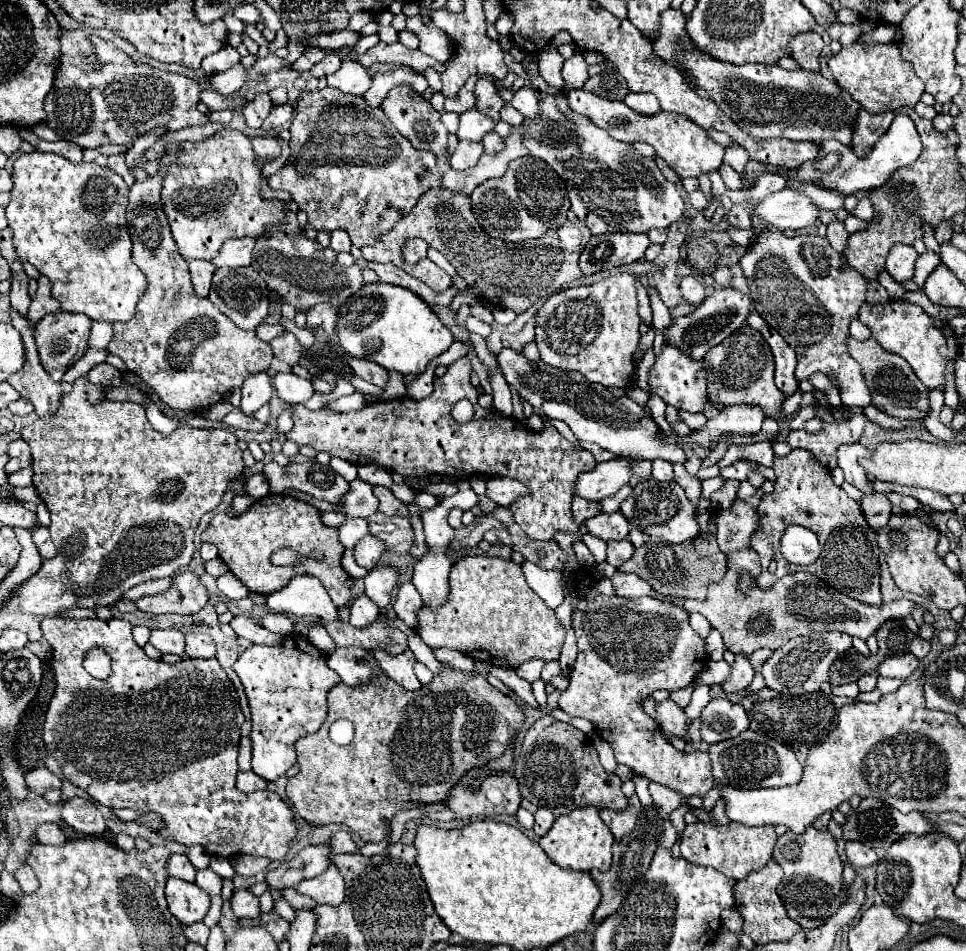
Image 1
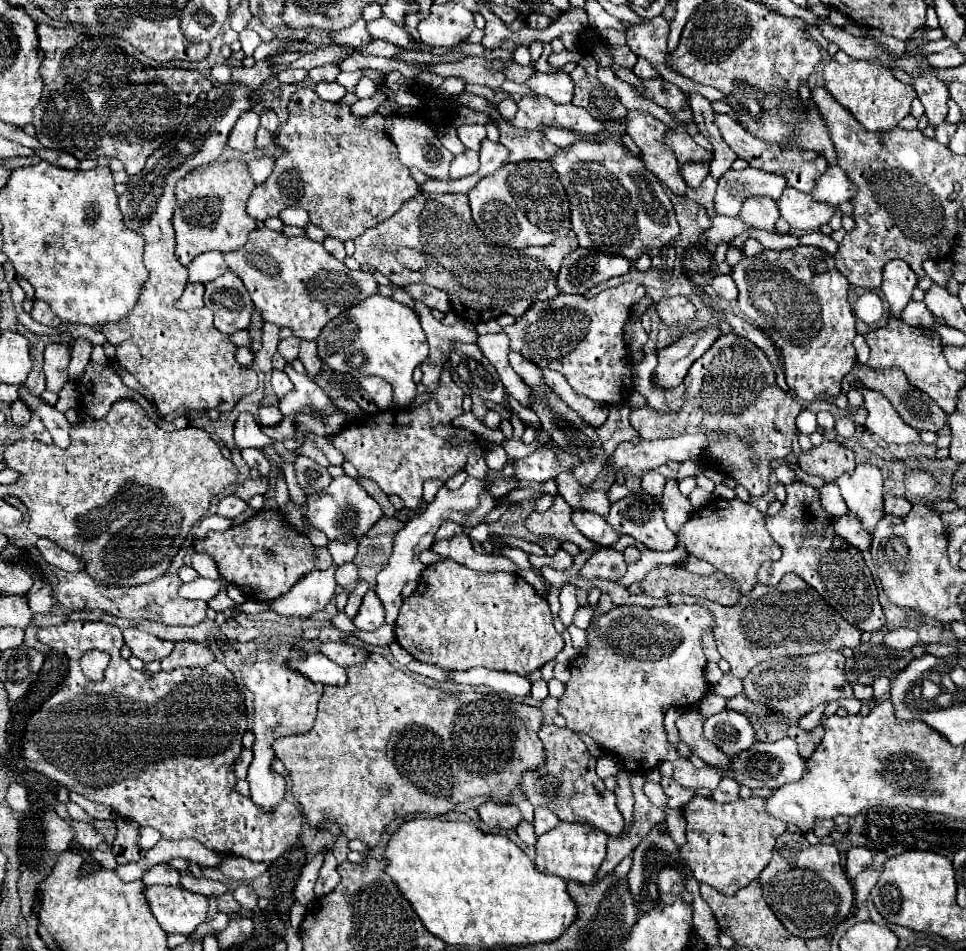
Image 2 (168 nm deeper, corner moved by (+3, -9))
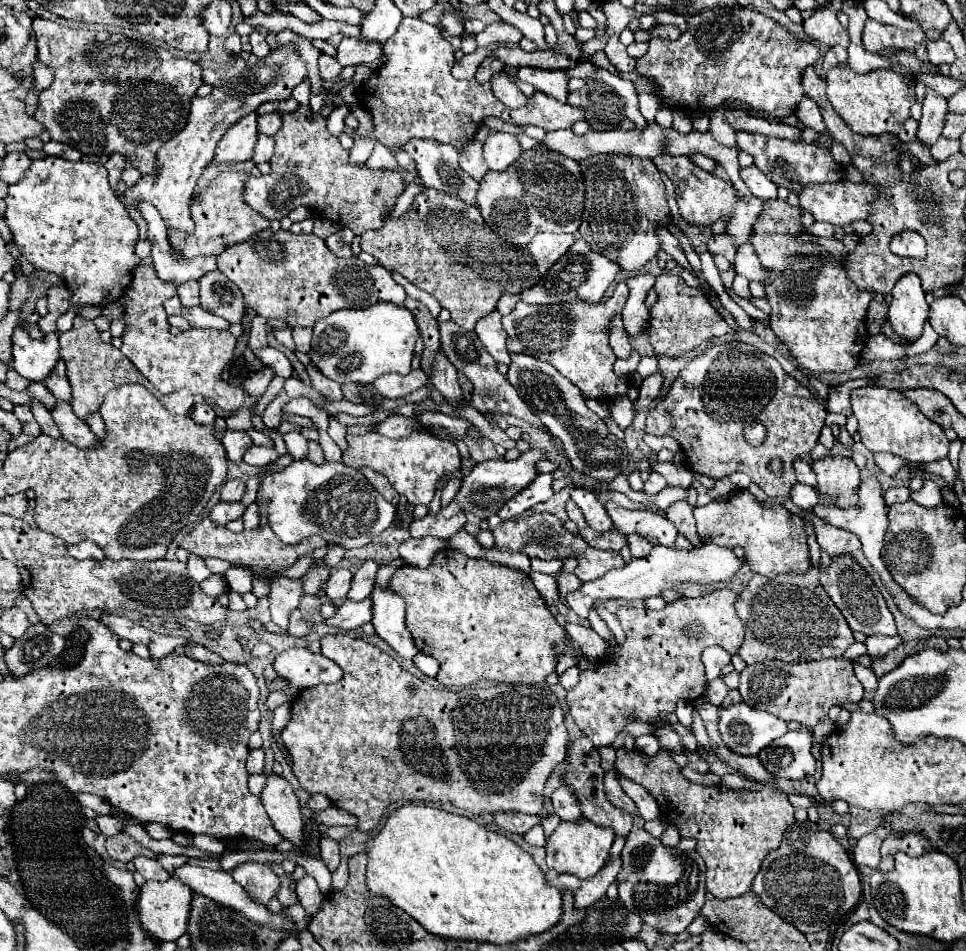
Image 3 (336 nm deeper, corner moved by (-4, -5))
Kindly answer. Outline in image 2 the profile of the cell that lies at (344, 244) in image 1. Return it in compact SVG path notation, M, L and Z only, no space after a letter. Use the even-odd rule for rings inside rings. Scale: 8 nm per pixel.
M328 236L328 238L326 238L322 244L324 244L326 252L328 252L328 254L332 254L334 258L338 258L338 260L344 260L344 258L346 258L344 244L342 244L340 240L336 240L336 238L330 238L330 236Z

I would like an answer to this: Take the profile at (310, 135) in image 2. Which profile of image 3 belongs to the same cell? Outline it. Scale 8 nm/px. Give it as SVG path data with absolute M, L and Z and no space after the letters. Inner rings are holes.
M299 106L293 114L283 114L283 126L273 138L275 154L271 158L271 174L249 178L245 184L245 202L267 220L281 220L293 208L305 206L315 216L323 216L339 228L351 228L357 236L361 236L367 230L377 230L383 226L383 220L393 212L397 198L405 192L403 170L371 170L367 166L351 166L347 150L341 146L337 136L327 132L327 120L319 112L313 112L311 106Z

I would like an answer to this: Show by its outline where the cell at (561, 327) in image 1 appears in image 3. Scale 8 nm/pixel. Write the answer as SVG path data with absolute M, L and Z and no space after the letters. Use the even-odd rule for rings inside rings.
M619 282L615 292L597 304L561 302L555 306L533 306L519 302L509 316L503 316L503 326L509 334L507 348L549 362L581 390L583 398L603 398L609 402L617 396L625 396L631 380L629 376L617 376L613 372L617 356L609 346L609 322L621 314L627 296L627 284Z

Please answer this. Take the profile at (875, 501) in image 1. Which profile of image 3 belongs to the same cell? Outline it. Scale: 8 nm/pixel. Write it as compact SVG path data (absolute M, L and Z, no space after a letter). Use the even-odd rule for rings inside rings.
M790 498L784 501L784 506L792 513L798 516L805 516L815 524L815 532L817 532L817 542L821 546L821 550L825 550L831 558L839 556L839 554L851 554L855 550L861 548L859 538L855 538L855 534L851 534L849 530L843 528L835 528L825 524L821 518L817 518L814 513L803 512L798 506L795 506Z

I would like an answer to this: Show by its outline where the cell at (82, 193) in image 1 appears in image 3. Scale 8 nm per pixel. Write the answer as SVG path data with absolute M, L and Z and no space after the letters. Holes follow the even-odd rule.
M57 156L33 160L27 174L9 186L5 202L5 220L13 232L13 244L19 248L21 256L27 258L39 272L57 274L65 282L67 290L71 290L71 304L107 306L125 294L133 280L133 270L141 262L141 258L135 254L139 228L127 214L127 208L119 202L115 190L109 186L105 166L69 162Z

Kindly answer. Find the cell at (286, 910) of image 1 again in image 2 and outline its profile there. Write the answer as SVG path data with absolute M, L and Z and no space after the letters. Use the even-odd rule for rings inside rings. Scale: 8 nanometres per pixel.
M294 902L292 910L290 910L290 926L292 926L294 930L300 928L300 922L302 922L302 918L304 918L304 912L306 912L306 908L300 906L298 902Z

